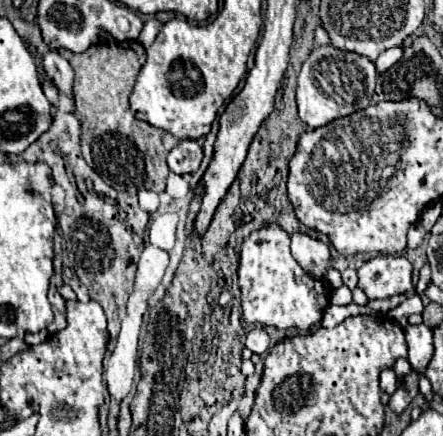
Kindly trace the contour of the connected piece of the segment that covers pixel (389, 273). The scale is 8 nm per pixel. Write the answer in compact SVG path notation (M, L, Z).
M377 256L365 262L359 274L359 288L369 300L385 300L397 294L413 294L413 266L405 256Z

